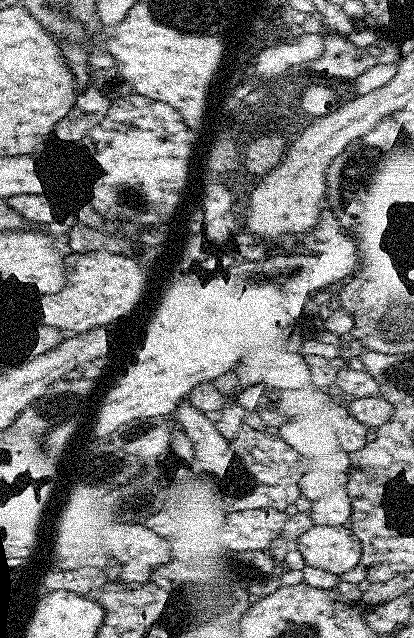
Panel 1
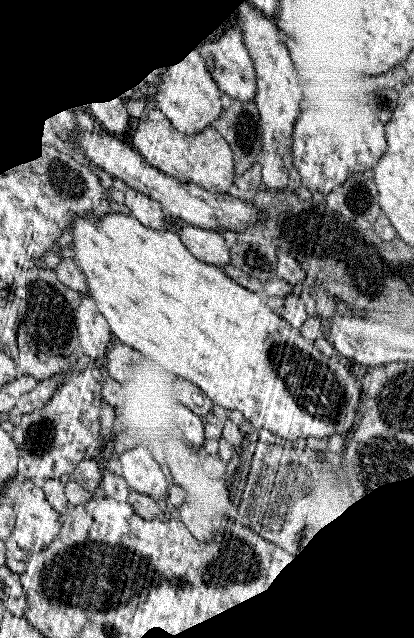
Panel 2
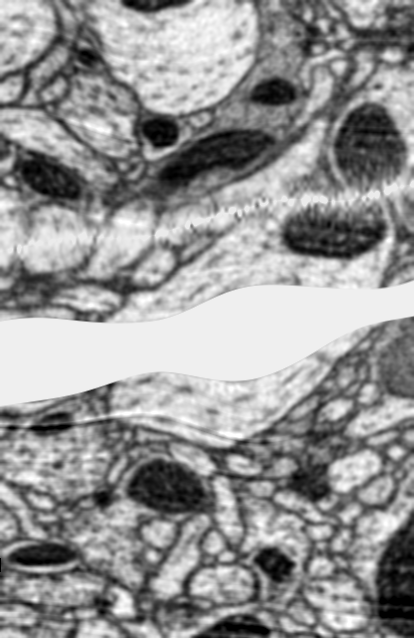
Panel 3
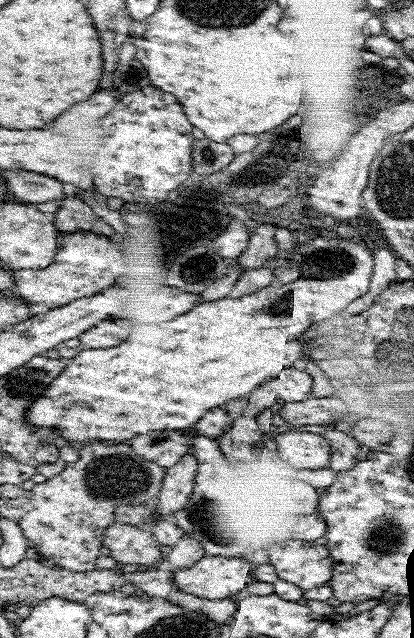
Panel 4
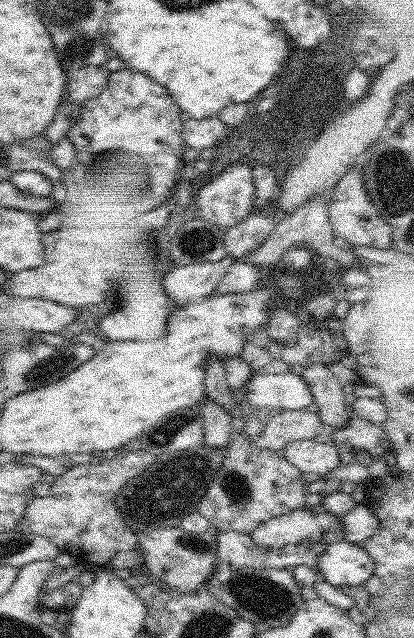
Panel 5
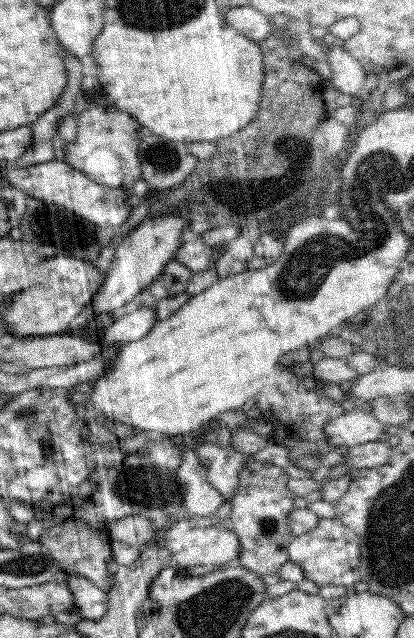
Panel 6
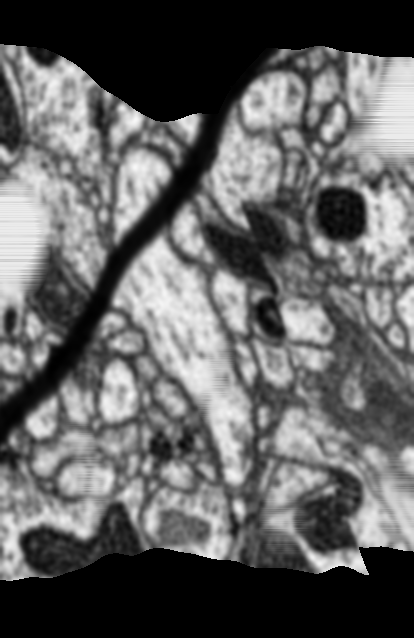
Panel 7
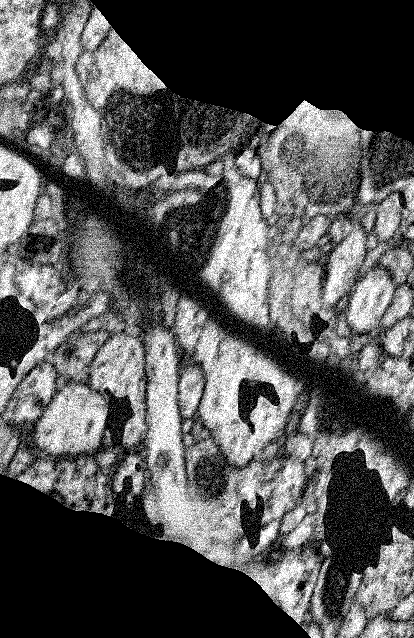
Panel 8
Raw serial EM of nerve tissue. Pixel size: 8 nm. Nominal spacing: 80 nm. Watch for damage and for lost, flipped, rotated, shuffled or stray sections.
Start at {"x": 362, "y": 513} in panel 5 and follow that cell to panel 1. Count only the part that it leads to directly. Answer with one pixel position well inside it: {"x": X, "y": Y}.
{"x": 335, "y": 510}

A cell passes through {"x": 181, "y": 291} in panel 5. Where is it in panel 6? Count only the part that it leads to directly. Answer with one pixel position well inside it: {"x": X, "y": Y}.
{"x": 132, "y": 327}

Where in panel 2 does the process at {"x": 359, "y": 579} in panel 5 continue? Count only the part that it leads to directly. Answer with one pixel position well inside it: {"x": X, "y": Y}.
{"x": 32, "y": 524}

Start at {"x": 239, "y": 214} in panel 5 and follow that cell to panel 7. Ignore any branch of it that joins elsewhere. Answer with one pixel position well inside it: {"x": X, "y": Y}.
{"x": 305, "y": 320}

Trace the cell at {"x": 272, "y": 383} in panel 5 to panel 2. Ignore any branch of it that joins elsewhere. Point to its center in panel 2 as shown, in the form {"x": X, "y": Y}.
{"x": 189, "y": 424}

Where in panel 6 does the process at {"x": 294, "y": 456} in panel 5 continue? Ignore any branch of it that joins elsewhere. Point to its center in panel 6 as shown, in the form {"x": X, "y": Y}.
{"x": 360, "y": 427}

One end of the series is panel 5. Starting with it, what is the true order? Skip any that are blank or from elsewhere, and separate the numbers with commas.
5, 7, 1, 4, 8, 2, 3, 6

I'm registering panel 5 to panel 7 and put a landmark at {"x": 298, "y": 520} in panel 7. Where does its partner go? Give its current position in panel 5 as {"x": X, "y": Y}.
{"x": 392, "y": 213}

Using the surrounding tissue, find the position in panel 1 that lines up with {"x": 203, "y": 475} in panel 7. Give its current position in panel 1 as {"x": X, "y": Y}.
{"x": 347, "y": 290}

